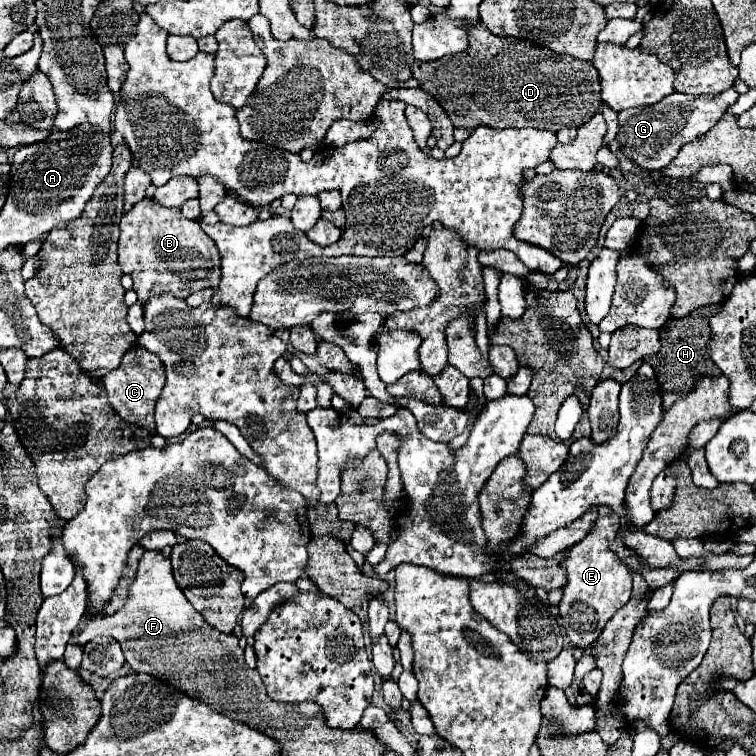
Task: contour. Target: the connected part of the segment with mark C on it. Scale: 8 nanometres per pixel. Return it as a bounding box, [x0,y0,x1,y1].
[101,345,165,433]

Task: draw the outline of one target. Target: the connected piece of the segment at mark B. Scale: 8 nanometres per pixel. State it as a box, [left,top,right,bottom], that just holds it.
[119,197,221,303]

